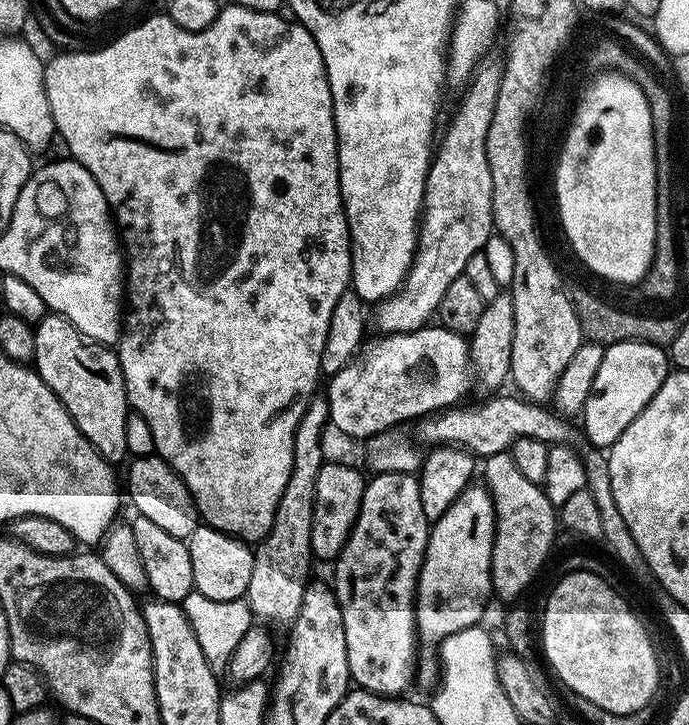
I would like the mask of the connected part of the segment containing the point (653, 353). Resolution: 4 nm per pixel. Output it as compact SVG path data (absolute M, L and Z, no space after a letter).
M627 340L605 347L602 354L602 366L598 366L598 375L594 377L594 386L590 386L590 398L586 398L586 406L582 413L582 432L587 443L593 448L607 450L612 443L642 414L642 410L658 394L662 382L667 378L670 371L670 356L659 344L647 344L644 340Z

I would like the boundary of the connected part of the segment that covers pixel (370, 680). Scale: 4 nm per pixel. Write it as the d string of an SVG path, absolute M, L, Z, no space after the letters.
M377 472L365 483L362 506L348 540L334 561L334 587L346 630L346 662L351 683L379 696L403 697L416 678L416 583L428 549L430 521L422 511L420 481L411 472Z

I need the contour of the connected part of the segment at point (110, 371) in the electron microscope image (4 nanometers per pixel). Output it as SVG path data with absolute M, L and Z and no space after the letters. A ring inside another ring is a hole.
M49 314L35 325L35 329L34 371L59 398L94 450L98 450L109 464L119 465L119 460L128 456L126 418L130 411L119 355L111 347L83 336L65 316Z

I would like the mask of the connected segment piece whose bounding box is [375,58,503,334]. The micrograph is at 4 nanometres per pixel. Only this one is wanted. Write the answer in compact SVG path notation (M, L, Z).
M486 58L472 73L465 94L442 138L440 150L428 167L424 183L424 207L420 214L416 238L416 256L408 279L395 296L377 303L376 324L384 334L413 332L433 319L450 282L464 274L466 262L481 251L494 235L490 164L486 157L486 136L489 134L494 108L497 106L503 63Z

